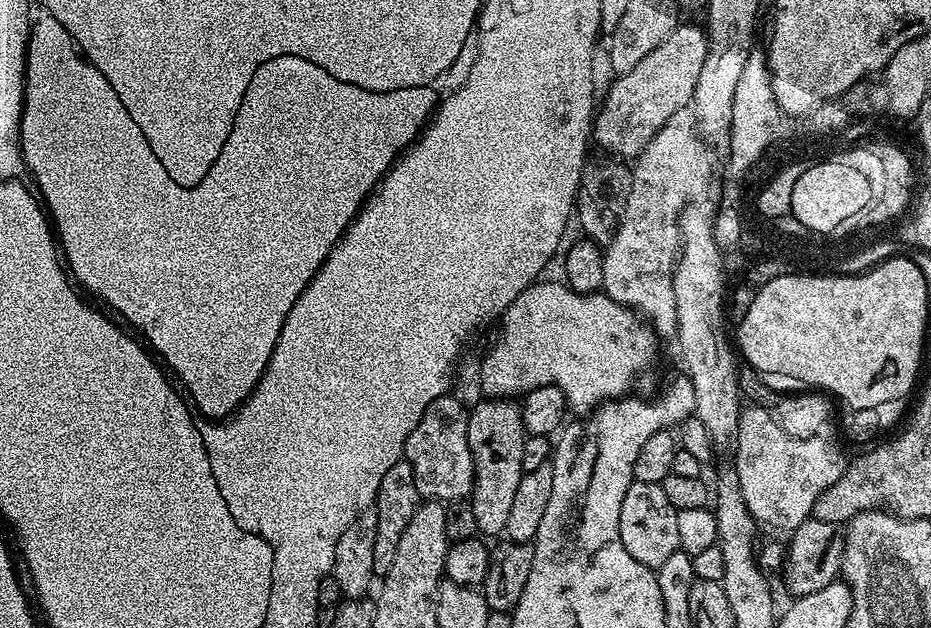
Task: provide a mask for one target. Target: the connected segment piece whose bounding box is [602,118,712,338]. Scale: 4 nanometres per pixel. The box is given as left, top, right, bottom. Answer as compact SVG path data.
M673 118L662 125L643 152L635 157L624 214L612 240L603 249L603 291L620 304L645 308L652 315L651 327L661 337L668 338L676 335L672 271L681 250L680 212L698 194L694 192L703 188L712 172L712 164L704 153L705 143L691 123L680 122Z

